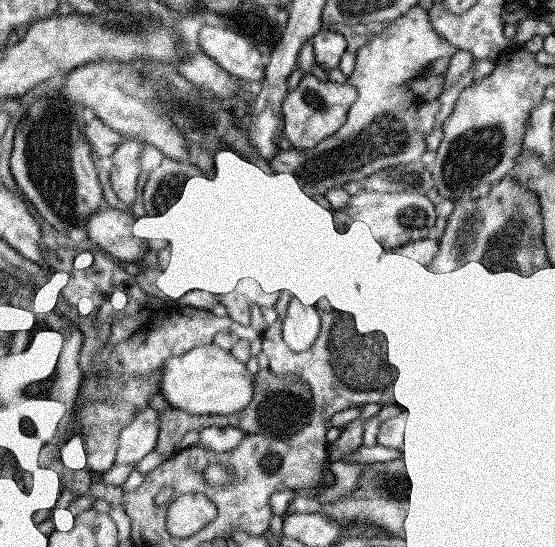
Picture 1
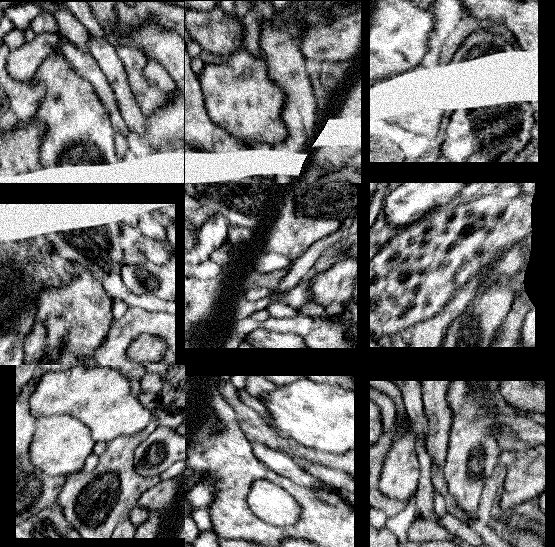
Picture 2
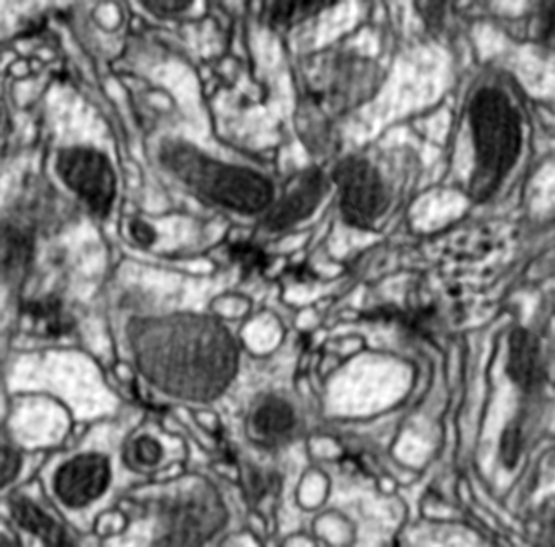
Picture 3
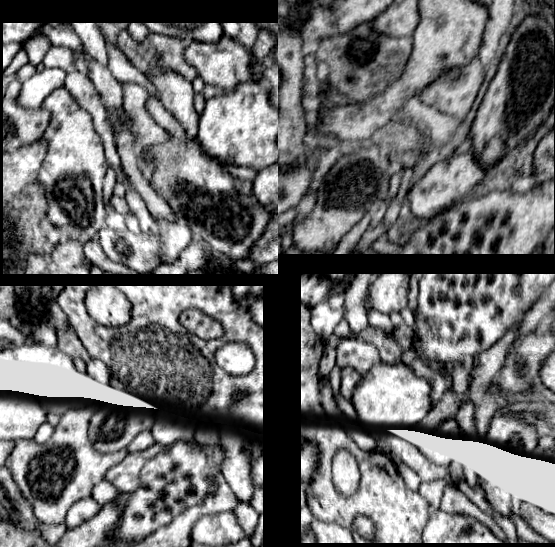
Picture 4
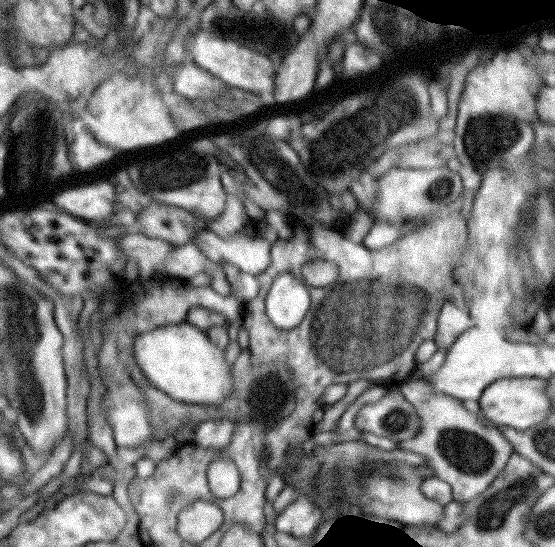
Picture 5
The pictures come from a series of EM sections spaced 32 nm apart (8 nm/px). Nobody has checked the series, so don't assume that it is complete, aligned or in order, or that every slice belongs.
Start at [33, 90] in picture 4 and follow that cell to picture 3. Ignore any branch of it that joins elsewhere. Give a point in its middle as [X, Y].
[24, 94]

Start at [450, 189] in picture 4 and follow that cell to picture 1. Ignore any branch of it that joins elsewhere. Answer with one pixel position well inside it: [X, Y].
[115, 233]

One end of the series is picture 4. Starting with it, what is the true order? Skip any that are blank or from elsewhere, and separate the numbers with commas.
4, 2, 3, 5, 1

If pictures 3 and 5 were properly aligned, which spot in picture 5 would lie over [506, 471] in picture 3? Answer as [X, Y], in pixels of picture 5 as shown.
[38, 433]

